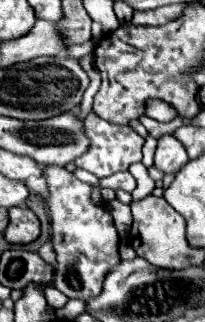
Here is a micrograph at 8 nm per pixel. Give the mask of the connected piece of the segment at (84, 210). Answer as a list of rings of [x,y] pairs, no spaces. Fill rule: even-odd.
[[[46,166],[44,178],[48,184],[46,208],[52,224],[50,242],[56,252],[56,268],[52,286],[68,298],[88,300],[102,292],[102,282],[108,268],[120,262],[118,232],[106,204],[92,202],[92,186],[80,182],[72,172],[60,166]]]

